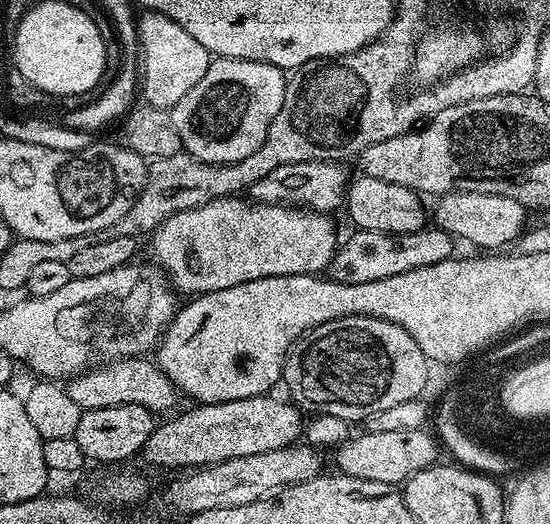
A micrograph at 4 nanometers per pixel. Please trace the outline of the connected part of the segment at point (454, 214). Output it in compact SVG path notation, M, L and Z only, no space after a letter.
M444 193L437 198L438 206L432 209L432 217L437 228L450 233L455 239L467 241L475 245L478 251L502 251L513 246L527 228L525 205L516 203L516 199L508 199L508 195L484 195L483 193Z

